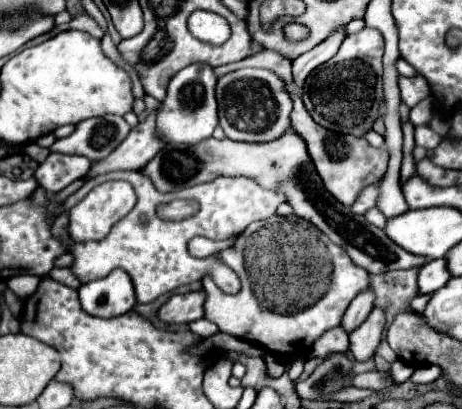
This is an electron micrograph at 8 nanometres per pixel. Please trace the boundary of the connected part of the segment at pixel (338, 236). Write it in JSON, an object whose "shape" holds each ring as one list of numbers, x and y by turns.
{"shape":[[287,129,281,137,267,141,267,143,235,143,231,139,203,139,195,145,183,145,183,143,169,143,165,145,145,167,143,173,151,175,151,181,155,187,163,193,175,191,177,187,191,187,197,183,213,181,221,175,243,175,247,179,257,181,261,187,283,193,287,197,287,203,293,207,293,213,301,219,307,219,317,229,321,229,335,245,343,247,347,255,353,259,355,265,367,269,369,273,385,273,393,269,413,269,427,263,425,257,409,255,399,245,391,243,387,235,365,221,363,215,349,215,351,211,343,207,329,191,325,189,319,173,315,171,315,165,307,153,307,147,303,139,293,131]]}

